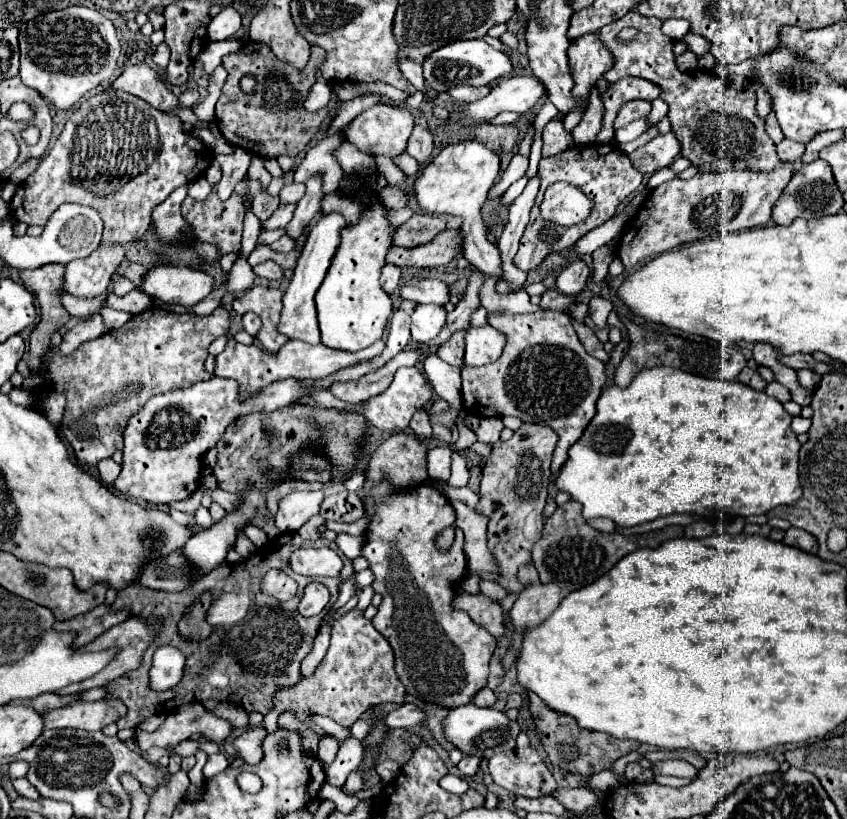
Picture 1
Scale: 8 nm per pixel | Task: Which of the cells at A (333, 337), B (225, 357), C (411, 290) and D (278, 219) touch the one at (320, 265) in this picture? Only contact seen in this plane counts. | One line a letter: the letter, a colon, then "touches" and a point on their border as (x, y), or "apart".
A: touches (323, 280)
B: touches (305, 341)
C: apart
D: apart

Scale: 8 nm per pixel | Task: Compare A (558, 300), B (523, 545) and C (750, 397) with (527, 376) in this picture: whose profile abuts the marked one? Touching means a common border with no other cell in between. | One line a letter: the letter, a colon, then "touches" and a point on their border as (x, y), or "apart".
A: touches (556, 310)
B: touches (555, 445)
C: touches (583, 432)

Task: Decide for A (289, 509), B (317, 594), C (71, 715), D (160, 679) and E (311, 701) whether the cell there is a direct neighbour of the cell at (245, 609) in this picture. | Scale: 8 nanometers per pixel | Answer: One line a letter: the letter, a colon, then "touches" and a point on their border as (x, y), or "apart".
A: touches (288, 532)
B: touches (322, 610)
C: touches (126, 707)
D: touches (151, 667)
E: touches (274, 692)

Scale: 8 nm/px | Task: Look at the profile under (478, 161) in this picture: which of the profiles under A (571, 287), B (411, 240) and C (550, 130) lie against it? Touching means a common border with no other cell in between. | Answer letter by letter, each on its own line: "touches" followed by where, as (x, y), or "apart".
A: apart
B: touches (432, 214)
C: apart

